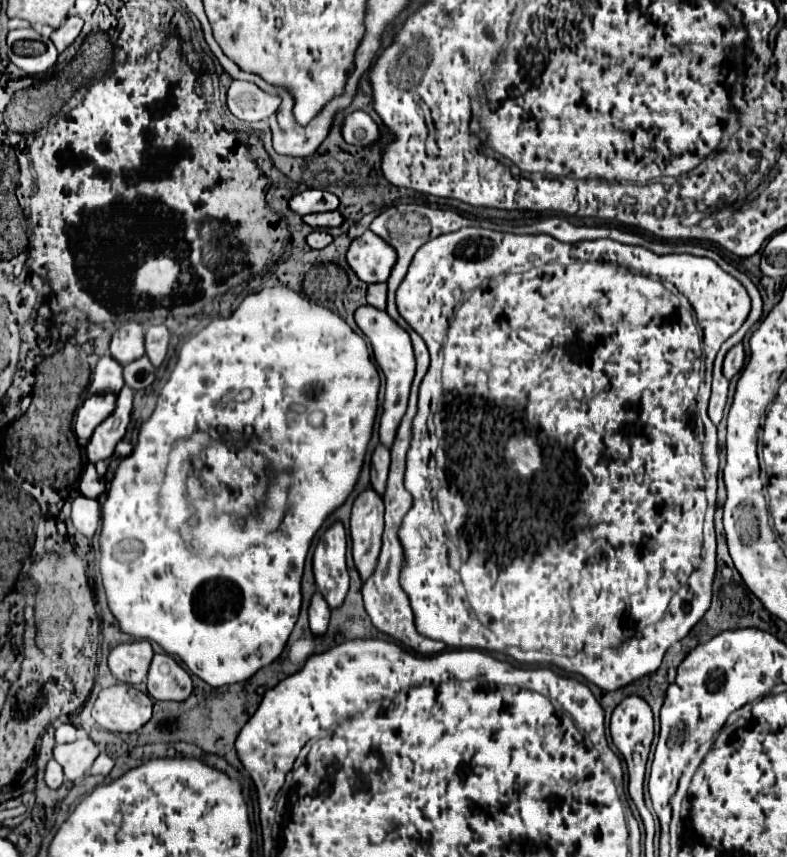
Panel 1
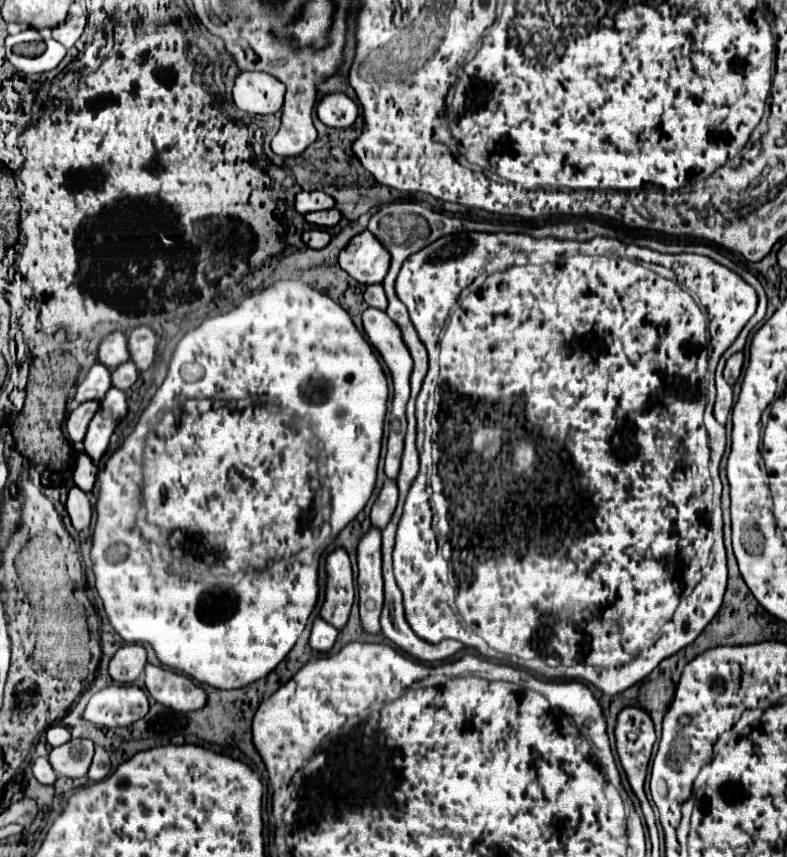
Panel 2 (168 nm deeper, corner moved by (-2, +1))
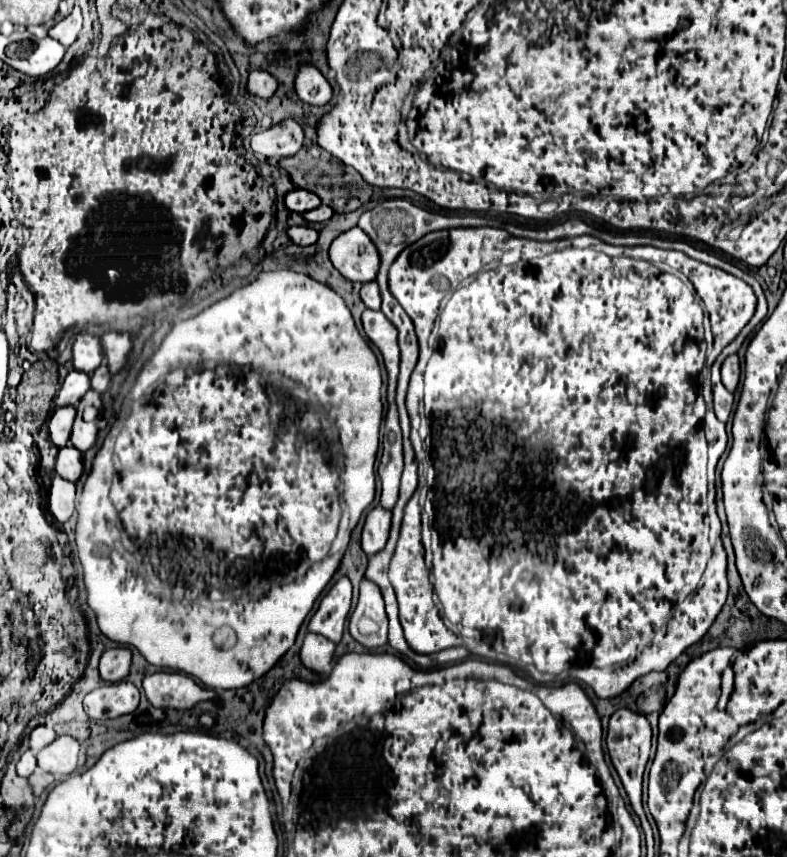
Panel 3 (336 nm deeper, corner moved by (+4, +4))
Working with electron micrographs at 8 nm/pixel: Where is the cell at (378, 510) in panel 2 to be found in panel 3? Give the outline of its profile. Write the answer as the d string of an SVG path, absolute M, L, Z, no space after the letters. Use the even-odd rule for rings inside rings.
M381 505L373 507L367 513L361 539L361 547L367 555L373 555L373 551L381 551L381 547L385 547L385 541L389 537L389 523L391 523L391 511L383 509Z

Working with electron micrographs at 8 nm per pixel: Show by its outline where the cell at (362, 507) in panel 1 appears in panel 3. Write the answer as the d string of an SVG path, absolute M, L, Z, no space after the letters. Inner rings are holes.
M361 579L359 601L349 619L351 637L363 647L375 649L387 643L387 615L383 607L383 597L377 585L369 579Z

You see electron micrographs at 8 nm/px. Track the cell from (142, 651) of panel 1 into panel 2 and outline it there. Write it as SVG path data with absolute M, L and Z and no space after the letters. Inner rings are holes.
M129 644L115 652L115 656L109 662L109 674L115 682L129 684L139 678L147 664L147 652L143 646Z

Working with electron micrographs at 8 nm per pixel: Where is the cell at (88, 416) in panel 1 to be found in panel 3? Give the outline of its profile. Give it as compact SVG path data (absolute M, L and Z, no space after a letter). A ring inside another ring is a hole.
M57 407L49 419L49 433L51 433L51 441L57 447L65 447L73 429L73 421L75 421L77 411L73 407Z

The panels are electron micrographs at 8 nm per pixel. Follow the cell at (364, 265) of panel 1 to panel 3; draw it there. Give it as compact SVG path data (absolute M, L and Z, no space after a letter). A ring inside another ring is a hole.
M359 227L341 233L329 249L333 267L349 281L367 283L377 277L381 259L371 239Z

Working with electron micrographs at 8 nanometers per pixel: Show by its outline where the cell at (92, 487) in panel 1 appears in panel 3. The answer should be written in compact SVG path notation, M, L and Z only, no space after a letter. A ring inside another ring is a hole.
M67 445L59 449L57 455L57 465L55 465L57 475L61 475L67 481L77 481L83 475L83 455L75 447Z

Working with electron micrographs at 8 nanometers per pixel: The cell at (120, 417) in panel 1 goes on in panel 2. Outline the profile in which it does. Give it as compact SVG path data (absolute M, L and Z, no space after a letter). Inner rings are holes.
M111 388L105 394L105 398L99 402L99 410L89 422L89 428L83 440L85 452L91 456L93 462L99 462L99 458L105 454L109 446L109 438L115 432L117 424L125 418L125 414L127 414L125 392Z

